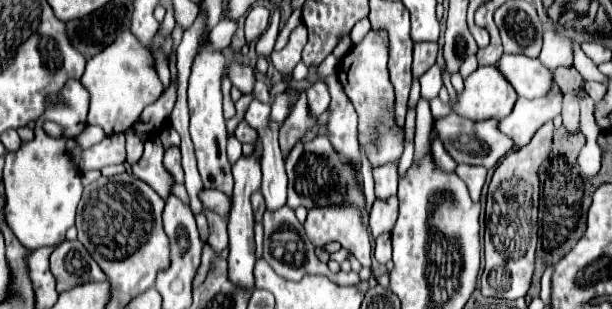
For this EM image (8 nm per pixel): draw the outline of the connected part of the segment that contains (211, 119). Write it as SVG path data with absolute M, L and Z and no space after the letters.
M204 37L204 45L200 45L200 53L192 65L190 85L188 85L188 105L190 105L190 139L194 143L194 155L198 161L198 173L202 177L204 187L218 189L232 197L232 173L230 163L226 159L226 121L222 117L222 91L220 77L224 73L224 55L214 53L208 45L208 37Z

